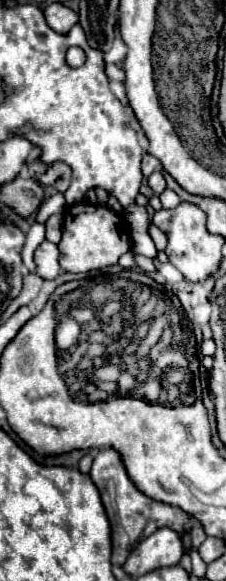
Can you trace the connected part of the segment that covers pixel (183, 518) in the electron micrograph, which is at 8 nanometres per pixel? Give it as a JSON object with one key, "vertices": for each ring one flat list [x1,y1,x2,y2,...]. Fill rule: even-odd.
{"vertices":[[101,449,97,455,95,455,95,461,93,461,93,467,91,467,91,479,95,483,95,487,99,489,101,493,101,501,105,505,105,511,107,511,107,517,111,521,111,539,113,539,113,555,111,555,111,563,115,565,121,565,129,551,145,537,149,537,155,529,159,527,169,527,173,531,179,533,179,537,183,537,187,531,193,529,193,517,187,515,185,511,177,509,177,507,171,507,167,503,159,503,159,501,153,501,149,499,147,495,143,495,135,485,133,481,129,479,127,471,125,471,125,465,123,465,123,459,121,455,115,451,115,449]]}

